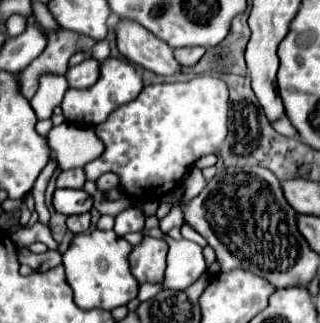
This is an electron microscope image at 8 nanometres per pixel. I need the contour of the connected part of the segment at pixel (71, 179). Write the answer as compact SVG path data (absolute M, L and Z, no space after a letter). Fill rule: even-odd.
M83 169L61 171L57 177L57 187L65 187L65 189L81 189L83 183L85 183L85 171Z

